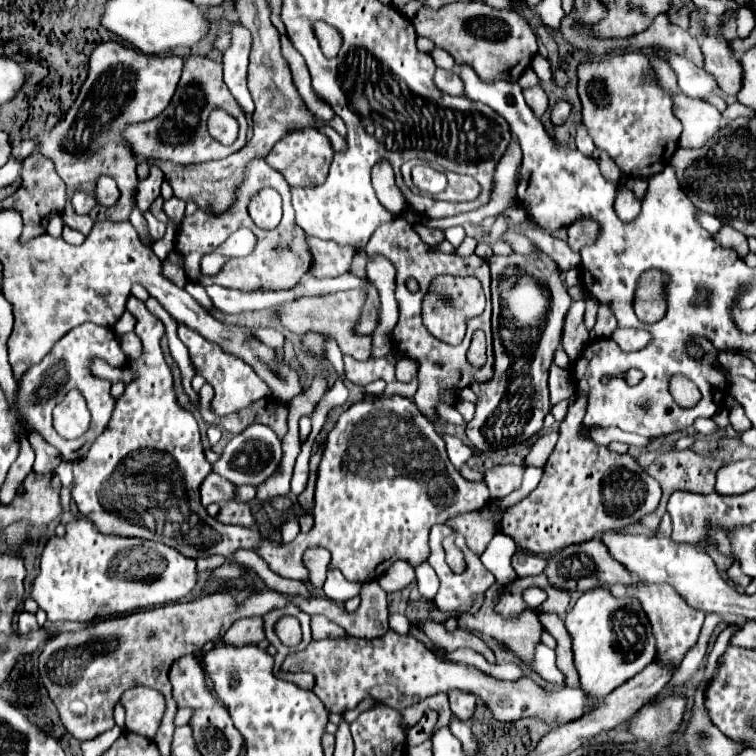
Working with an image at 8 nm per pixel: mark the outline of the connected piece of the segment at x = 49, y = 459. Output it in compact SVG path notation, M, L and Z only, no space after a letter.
M29 430L27 438L37 454L33 470L35 472L53 472L57 468L57 464L61 462L57 450L53 446L49 446L49 442L45 442L45 438L41 438L41 434L37 434L37 430Z

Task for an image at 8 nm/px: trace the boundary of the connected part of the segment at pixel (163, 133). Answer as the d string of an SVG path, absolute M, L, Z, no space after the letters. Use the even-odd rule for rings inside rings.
M189 56L185 60L183 76L179 80L177 92L169 106L153 120L141 122L141 124L129 124L125 126L123 140L129 144L133 156L149 156L149 158L161 158L171 160L177 164L193 164L193 162L207 162L207 160L219 160L225 158L239 148L245 146L245 134L247 134L247 118L241 106L231 96L229 88L223 82L223 64L203 58L203 56ZM211 108L223 108L227 110L237 122L241 124L239 138L231 146L221 146L207 134L207 116Z

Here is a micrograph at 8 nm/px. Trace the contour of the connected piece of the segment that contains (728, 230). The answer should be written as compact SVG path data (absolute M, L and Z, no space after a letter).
M721 226L721 230L715 234L715 238L717 238L717 242L721 242L721 246L733 248L733 250L741 256L741 259L744 259L745 254L749 252L749 248L747 248L747 238L745 238L741 232L733 230L731 226Z

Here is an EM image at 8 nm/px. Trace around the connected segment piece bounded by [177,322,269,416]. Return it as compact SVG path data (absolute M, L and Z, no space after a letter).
M183 322L177 324L177 336L187 346L189 358L191 358L191 364L193 364L195 372L199 376L203 376L215 390L215 396L211 400L213 414L217 414L217 416L233 414L233 412L237 412L237 410L241 410L245 406L251 406L259 398L269 396L269 388L265 386L265 382L261 382L261 378L255 374L255 370L249 364L245 364L241 358L223 352L219 346L215 346L213 342L207 342L201 334L191 330Z

